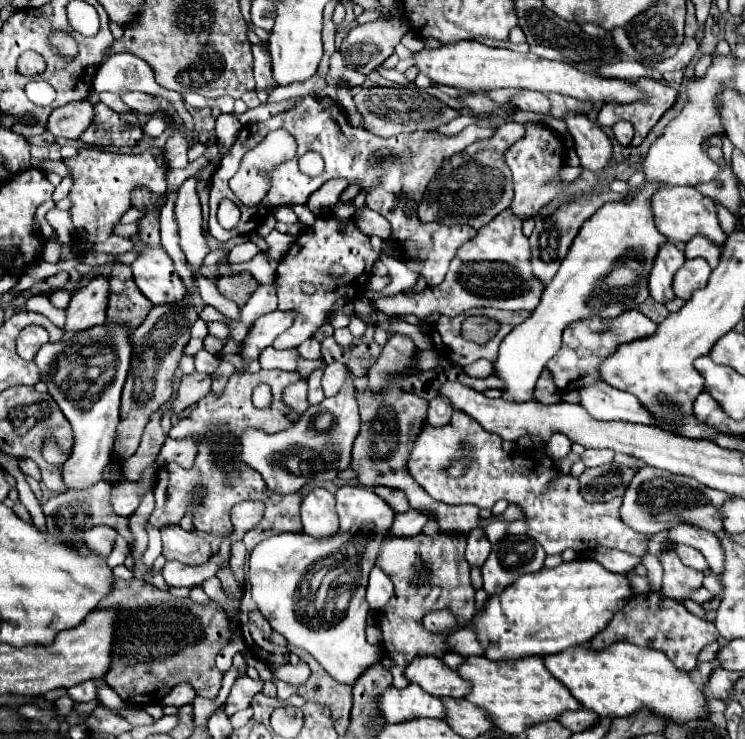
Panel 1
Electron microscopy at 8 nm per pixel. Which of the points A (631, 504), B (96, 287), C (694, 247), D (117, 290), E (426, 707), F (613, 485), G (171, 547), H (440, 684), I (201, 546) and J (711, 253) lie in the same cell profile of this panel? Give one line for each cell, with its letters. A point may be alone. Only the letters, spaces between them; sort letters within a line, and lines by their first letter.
A
B
C J
D
E
F
G I
H

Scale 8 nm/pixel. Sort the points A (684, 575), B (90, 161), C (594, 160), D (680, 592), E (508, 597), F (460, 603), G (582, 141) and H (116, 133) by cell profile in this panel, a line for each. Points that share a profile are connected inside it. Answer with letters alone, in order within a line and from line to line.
A D
B
C G
E
F
H

